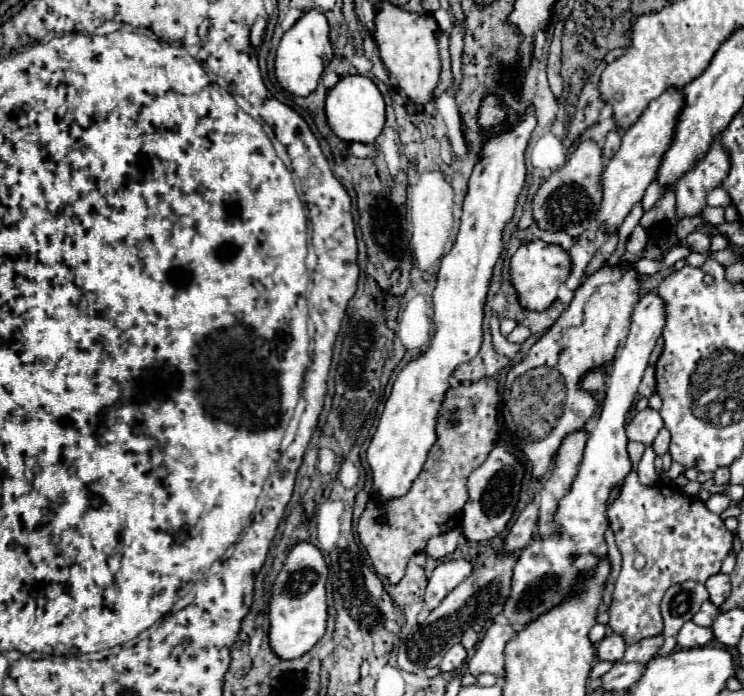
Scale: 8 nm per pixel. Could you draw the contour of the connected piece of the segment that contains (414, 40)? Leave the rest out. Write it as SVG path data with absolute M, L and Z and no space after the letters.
M381 3L375 27L377 27L375 43L379 49L379 57L387 71L391 73L395 87L401 89L409 99L413 99L421 107L433 101L433 93L441 73L441 57L435 31L429 27L427 19L417 13L407 13L391 3Z

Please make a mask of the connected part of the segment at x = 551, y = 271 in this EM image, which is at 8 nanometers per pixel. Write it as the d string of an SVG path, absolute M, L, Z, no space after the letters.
M541 239L523 243L517 253L511 257L511 279L513 285L519 291L519 301L523 307L529 307L531 311L543 311L547 309L555 299L559 287L567 281L571 273L571 257L561 245L543 243Z

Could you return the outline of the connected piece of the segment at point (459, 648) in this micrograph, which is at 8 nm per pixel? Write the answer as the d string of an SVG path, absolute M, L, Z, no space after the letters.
M457 643L443 657L443 665L439 665L439 669L443 673L453 673L453 671L459 671L465 665L465 661L467 661L467 649L461 643Z

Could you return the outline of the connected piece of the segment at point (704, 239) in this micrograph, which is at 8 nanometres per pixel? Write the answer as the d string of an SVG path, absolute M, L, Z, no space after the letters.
M693 231L685 241L687 241L687 245L689 245L693 251L697 251L697 253L701 253L701 255L707 255L707 253L711 251L711 239L709 239L705 233Z

